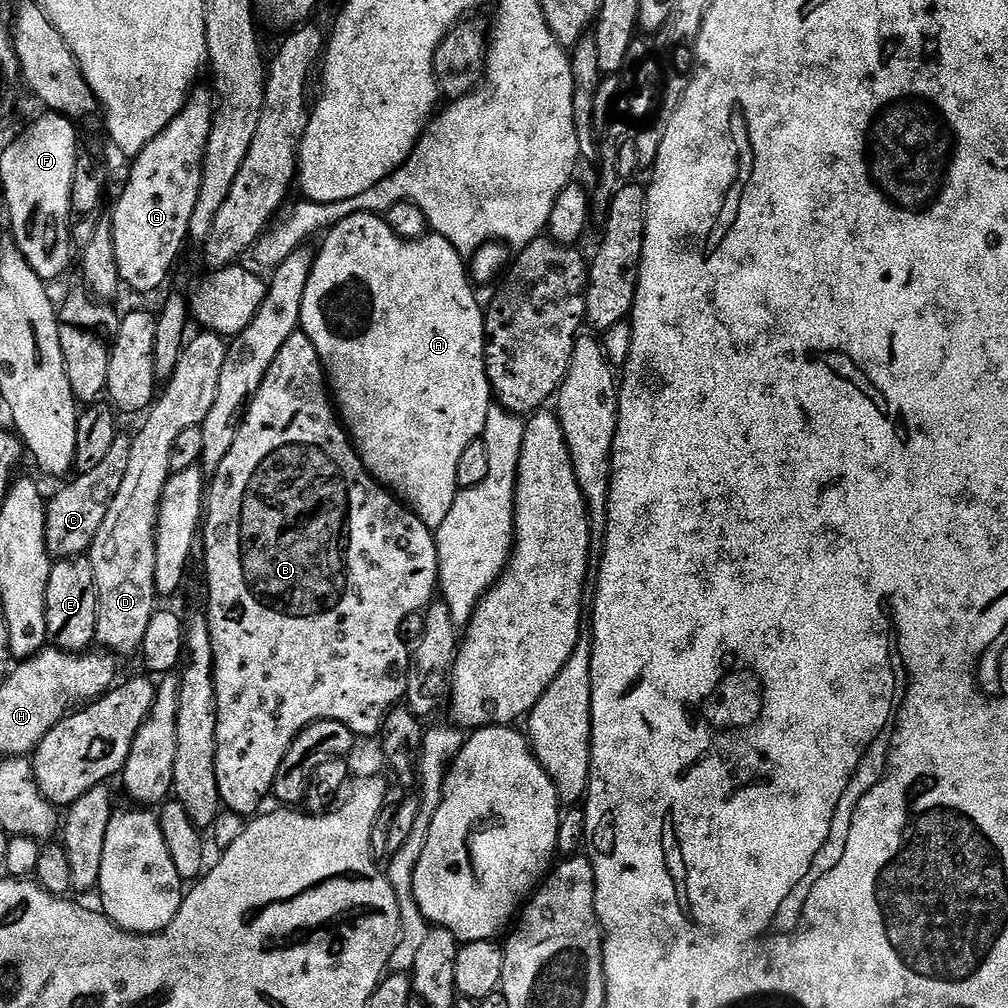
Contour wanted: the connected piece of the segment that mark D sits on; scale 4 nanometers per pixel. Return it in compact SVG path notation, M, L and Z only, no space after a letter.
M207 330L193 335L184 345L182 358L178 358L178 366L172 377L166 382L160 401L143 417L144 425L132 436L130 450L130 467L126 469L126 482L122 482L118 494L114 494L114 502L110 502L110 510L98 534L94 534L92 548L88 551L88 561L94 566L94 582L98 594L98 614L96 615L96 644L117 657L136 656L142 646L142 638L146 638L146 629L150 627L150 618L157 612L158 593L156 590L156 524L160 521L160 503L169 476L173 470L170 466L170 450L174 450L174 442L182 435L182 430L199 428L206 414L210 414L210 406L214 406L214 398L218 398L218 381L222 379L222 366L226 363L229 341L216 332Z

